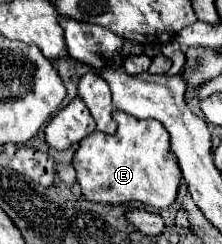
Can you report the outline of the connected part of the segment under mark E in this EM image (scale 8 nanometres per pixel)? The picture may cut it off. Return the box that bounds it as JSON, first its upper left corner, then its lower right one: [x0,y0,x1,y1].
[73,110,181,208]

